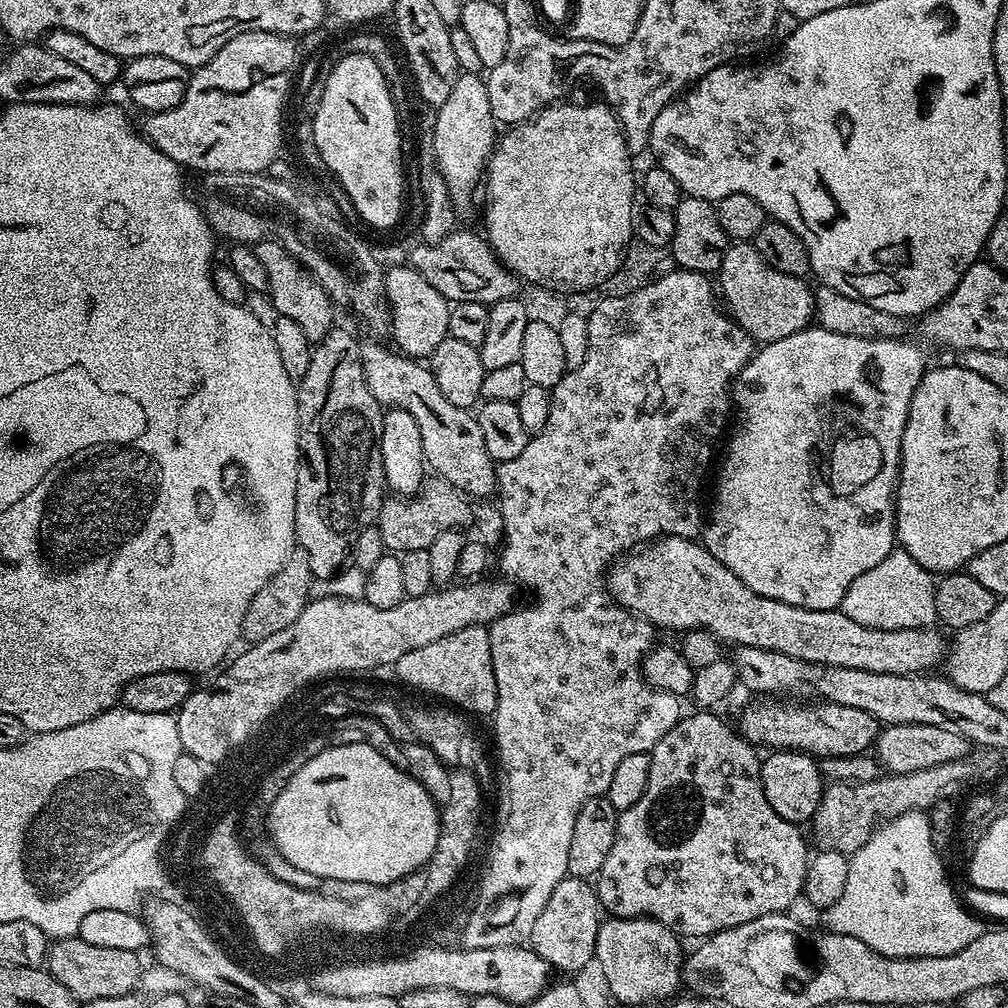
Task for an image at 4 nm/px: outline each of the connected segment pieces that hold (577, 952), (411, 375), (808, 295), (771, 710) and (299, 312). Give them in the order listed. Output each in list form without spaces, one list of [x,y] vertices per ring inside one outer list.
[[[565,876],[558,886],[554,886],[554,892],[550,898],[546,898],[546,904],[542,906],[542,912],[538,918],[534,918],[534,928],[530,937],[530,947],[537,952],[542,959],[549,964],[551,969],[560,972],[575,974],[582,966],[586,965],[596,954],[596,939],[602,923],[602,909],[600,899],[596,897],[596,889],[587,879],[578,876]]]
[[[376,342],[360,344],[360,362],[367,389],[385,409],[397,408],[410,414],[422,433],[422,450],[425,465],[435,475],[442,477],[450,486],[469,498],[488,498],[497,491],[497,461],[488,457],[482,429],[475,415],[467,408],[454,406],[438,390],[434,376],[427,365],[403,354],[390,354]]]
[[[736,242],[726,250],[718,273],[718,292],[736,325],[761,345],[798,334],[813,323],[816,297],[798,276],[774,270],[751,243]]]
[[[822,702],[817,705],[804,708],[760,704],[741,714],[738,731],[753,746],[766,744],[778,750],[803,751],[816,758],[863,755],[873,747],[882,726],[872,714],[841,704]]]
[[[262,240],[255,245],[254,251],[258,261],[265,267],[266,291],[278,314],[298,322],[302,334],[306,334],[309,341],[318,342],[334,326],[334,305],[326,290],[277,240]]]

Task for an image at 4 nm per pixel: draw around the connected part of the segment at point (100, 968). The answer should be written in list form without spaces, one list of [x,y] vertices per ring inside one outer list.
[[[79,936],[61,937],[48,951],[47,971],[62,982],[80,1001],[128,996],[137,991],[144,969],[139,953],[128,950],[96,947]]]

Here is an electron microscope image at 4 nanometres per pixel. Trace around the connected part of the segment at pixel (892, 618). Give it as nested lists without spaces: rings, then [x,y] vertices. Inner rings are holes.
[[[894,550],[878,566],[866,570],[866,574],[858,574],[854,582],[850,582],[850,590],[846,590],[844,600],[839,611],[846,614],[846,618],[854,618],[862,626],[877,628],[878,630],[906,630],[907,628],[931,628],[937,623],[936,618],[936,585],[933,573],[927,572],[910,553]]]

